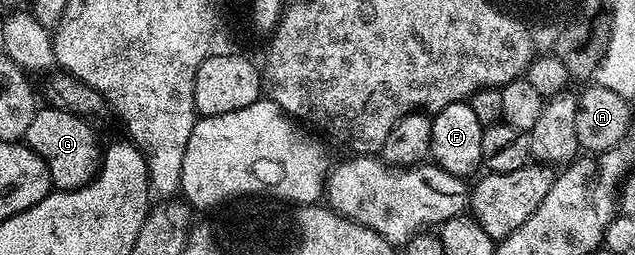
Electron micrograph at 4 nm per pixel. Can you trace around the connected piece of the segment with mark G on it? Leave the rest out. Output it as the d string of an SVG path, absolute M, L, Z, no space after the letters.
M52 104L38 109L31 120L23 139L47 164L49 175L58 191L78 190L97 177L103 161L102 143L97 143L97 134L88 126L86 119L79 114L70 114L60 106Z

